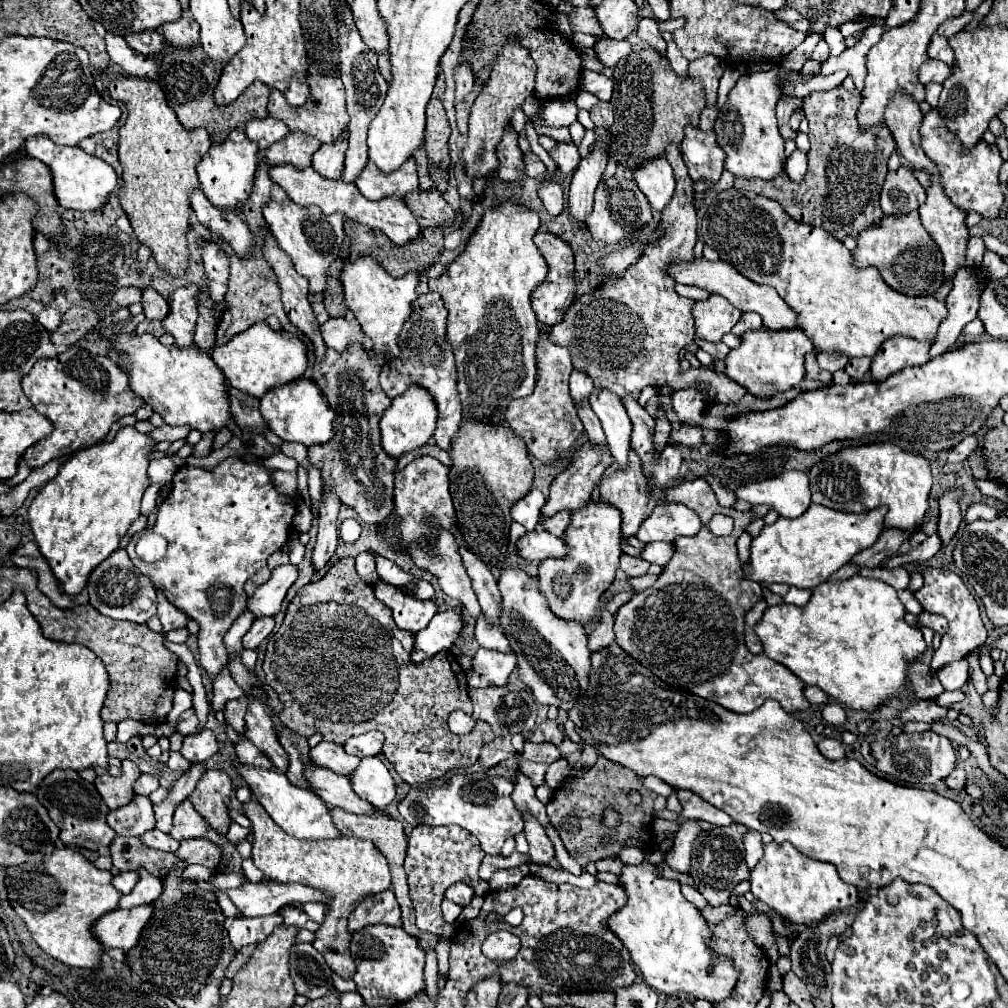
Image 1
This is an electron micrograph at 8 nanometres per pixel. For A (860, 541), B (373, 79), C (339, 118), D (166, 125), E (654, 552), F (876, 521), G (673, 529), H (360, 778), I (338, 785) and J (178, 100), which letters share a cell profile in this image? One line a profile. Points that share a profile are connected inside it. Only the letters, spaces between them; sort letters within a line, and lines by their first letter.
A F
B
C
D
E
G
H
I
J

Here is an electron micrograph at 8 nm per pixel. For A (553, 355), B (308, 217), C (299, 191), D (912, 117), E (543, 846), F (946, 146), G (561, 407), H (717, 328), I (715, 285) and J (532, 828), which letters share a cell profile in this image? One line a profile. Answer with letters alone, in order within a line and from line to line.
A G
B
C
D
E J
F
H
I

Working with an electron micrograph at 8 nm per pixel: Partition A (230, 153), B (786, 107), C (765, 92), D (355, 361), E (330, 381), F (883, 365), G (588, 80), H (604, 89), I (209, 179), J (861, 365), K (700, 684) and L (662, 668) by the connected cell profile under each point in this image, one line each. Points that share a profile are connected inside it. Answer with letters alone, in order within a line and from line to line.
A I
B
C
D E
F
G H
J
K L

